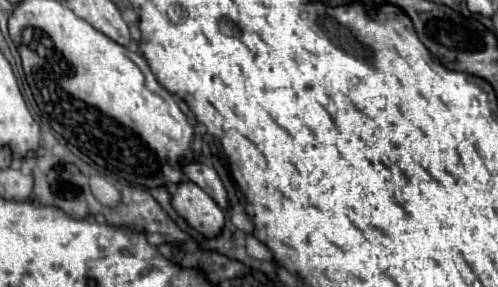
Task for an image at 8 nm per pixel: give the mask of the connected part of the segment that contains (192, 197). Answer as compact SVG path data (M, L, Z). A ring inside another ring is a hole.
M187 181L183 187L177 187L177 193L171 199L173 209L207 239L221 235L225 227L225 213L217 207L217 203L195 183Z

